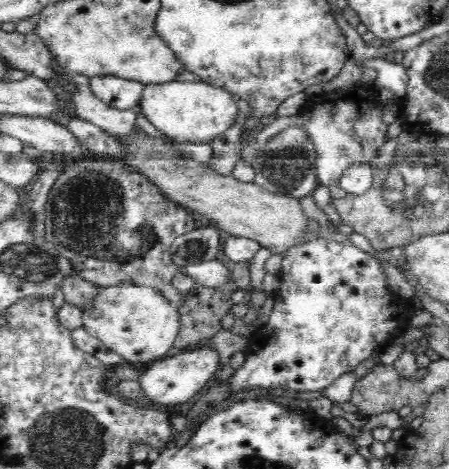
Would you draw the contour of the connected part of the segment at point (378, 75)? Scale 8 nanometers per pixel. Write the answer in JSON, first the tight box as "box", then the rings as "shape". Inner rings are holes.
{"box":[367,58,409,102],"shape":[[[370,58],[367,67],[371,70],[374,84],[378,89],[381,87],[390,89],[395,102],[399,102],[404,97],[409,75],[401,63],[384,61],[384,58]]]}

